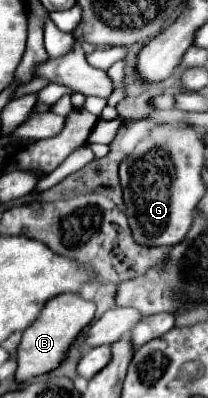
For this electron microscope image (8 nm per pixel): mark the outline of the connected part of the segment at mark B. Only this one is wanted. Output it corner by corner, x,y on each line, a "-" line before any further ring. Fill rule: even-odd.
64,292
64,294
48,300
44,304
40,316
36,318
36,322
32,322
32,326
28,326
22,334
22,340
20,340
20,346
18,346
16,380
24,382
24,380
40,376
48,370
54,370
62,362
62,358
64,358
68,346
72,344
72,340
80,334
80,330
84,326
88,326
92,322
94,312
96,312
94,302
88,302
88,300
84,300
84,298
80,298
78,294
72,294
72,292

